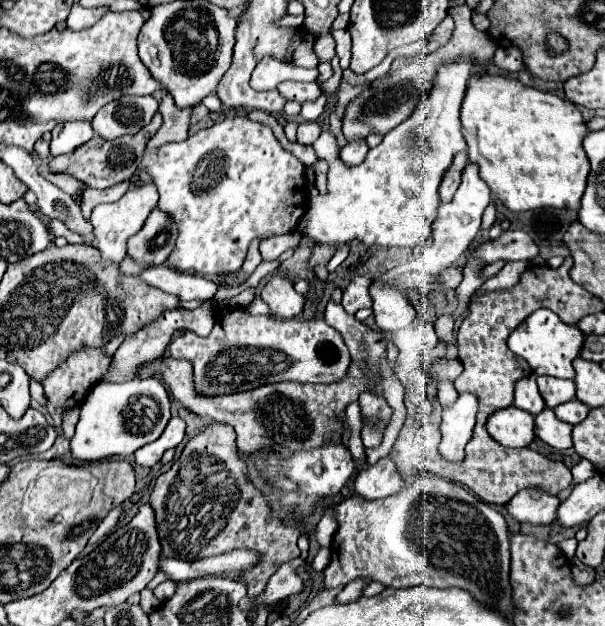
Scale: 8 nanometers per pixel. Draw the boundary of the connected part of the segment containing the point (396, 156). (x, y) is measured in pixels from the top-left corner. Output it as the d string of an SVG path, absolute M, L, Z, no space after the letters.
M460 60L442 66L436 72L436 86L430 88L430 92L422 98L414 114L390 130L382 144L372 148L366 154L366 160L358 166L344 166L338 158L336 150L336 140L332 138L330 132L322 132L316 142L312 144L314 152L318 158L326 158L330 164L328 170L328 194L326 196L316 196L308 202L308 220L306 228L302 230L304 236L308 236L314 242L352 242L352 240L362 240L364 244L372 246L408 246L416 248L422 242L428 240L432 234L432 222L436 218L436 210L440 206L440 196L438 196L438 184L442 180L442 174L450 166L452 158L456 152L466 150L464 146L464 136L462 136L462 126L460 126L460 102L464 100L464 92L468 88L472 72L472 62Z

